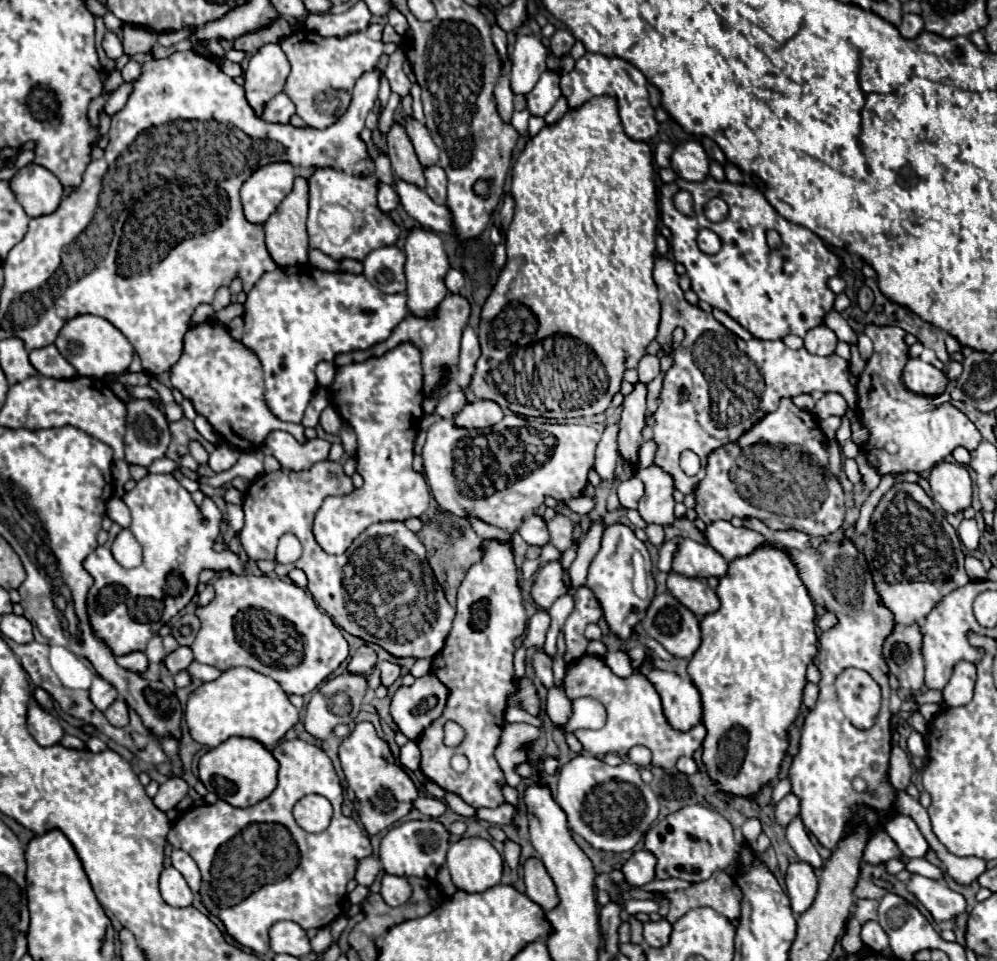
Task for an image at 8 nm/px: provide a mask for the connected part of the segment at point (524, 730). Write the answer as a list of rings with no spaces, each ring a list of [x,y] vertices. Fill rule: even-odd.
[[[509,724],[503,728],[501,740],[495,748],[495,758],[504,773],[506,781],[521,781],[515,773],[515,766],[525,762],[527,756],[523,754],[523,744],[533,744],[539,738],[541,730],[531,724]]]

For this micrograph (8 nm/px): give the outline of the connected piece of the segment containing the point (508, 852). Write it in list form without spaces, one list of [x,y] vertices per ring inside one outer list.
[[[505,840],[505,852],[503,852],[503,858],[505,858],[505,862],[509,864],[509,868],[513,870],[513,874],[517,872],[517,868],[519,868],[519,856],[521,856],[521,846],[517,844],[517,842],[513,842],[513,840]]]

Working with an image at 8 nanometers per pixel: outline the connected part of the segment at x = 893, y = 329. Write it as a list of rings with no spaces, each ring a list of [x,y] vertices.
[[[867,324],[865,334],[873,340],[873,354],[859,376],[857,410],[859,422],[869,432],[869,438],[861,448],[871,466],[877,468],[879,476],[901,482],[899,478],[907,472],[927,472],[941,464],[957,446],[967,450],[977,448],[981,432],[961,410],[949,402],[935,406],[933,396],[913,394],[905,386],[901,370],[909,360],[909,344],[905,342],[907,332],[899,326]]]

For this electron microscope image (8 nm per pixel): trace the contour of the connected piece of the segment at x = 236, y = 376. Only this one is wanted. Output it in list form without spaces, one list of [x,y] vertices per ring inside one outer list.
[[[203,322],[199,326],[195,326],[193,330],[189,330],[185,334],[185,348],[183,348],[183,354],[179,358],[179,362],[171,368],[171,384],[185,396],[193,402],[195,410],[199,414],[203,414],[209,424],[229,442],[229,432],[233,432],[239,438],[245,439],[248,442],[254,443],[248,445],[249,448],[245,448],[245,445],[236,445],[238,449],[251,449],[260,447],[263,444],[268,433],[273,430],[285,430],[289,432],[297,442],[305,444],[307,438],[305,438],[305,428],[301,424],[291,424],[291,422],[283,422],[279,420],[277,416],[271,414],[271,410],[267,408],[267,404],[264,399],[264,379],[263,372],[261,372],[261,364],[257,360],[257,356],[253,352],[249,352],[247,348],[243,348],[241,342],[235,342],[227,328],[221,326],[221,324],[215,324],[215,322]]]

